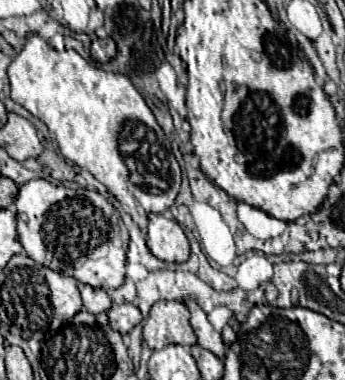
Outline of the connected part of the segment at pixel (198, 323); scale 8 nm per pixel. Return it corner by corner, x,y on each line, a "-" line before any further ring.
190,295
190,297
184,297
184,303
190,311
190,325
198,337
198,345
212,351
214,355
218,355
220,359
224,357
224,343
222,343
222,337
220,333
208,323
206,319
206,313
198,307
196,299

